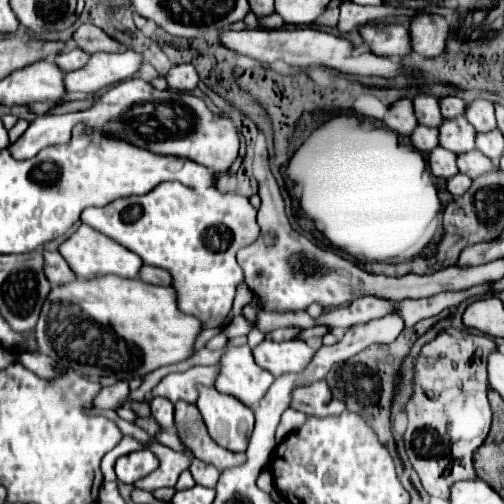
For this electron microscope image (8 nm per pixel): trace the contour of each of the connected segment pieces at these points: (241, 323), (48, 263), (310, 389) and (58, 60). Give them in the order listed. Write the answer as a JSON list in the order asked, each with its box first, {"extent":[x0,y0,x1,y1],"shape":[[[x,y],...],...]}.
[{"extent":[223,316,251,338],"shape":[[[237,316],[237,318],[233,318],[233,320],[225,326],[223,332],[227,332],[227,338],[235,338],[235,336],[247,336],[249,330],[251,330],[249,322],[247,322],[245,318]]]},{"extent":[43,250,75,286],"shape":[[[43,250],[43,256],[45,256],[45,276],[51,282],[51,286],[59,286],[75,280],[73,270],[69,268],[69,264],[63,260],[59,252]]]},{"extent":[291,380,345,416],"shape":[[[321,380],[305,388],[295,388],[291,408],[297,408],[307,416],[335,416],[345,410],[345,404],[335,400],[327,382]]]},{"extent":[53,48,89,72],"shape":[[[73,48],[73,50],[67,50],[67,52],[61,52],[53,58],[53,62],[63,70],[63,72],[71,72],[71,70],[79,70],[87,64],[89,60],[89,54],[85,54],[83,50],[79,48]]]}]

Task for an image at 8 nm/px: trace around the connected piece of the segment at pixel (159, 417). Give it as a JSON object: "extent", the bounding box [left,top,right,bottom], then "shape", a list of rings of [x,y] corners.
{"extent":[151,398,173,430],"shape":[[[153,398],[151,400],[151,414],[157,420],[157,424],[167,430],[173,426],[173,404],[165,398]]]}

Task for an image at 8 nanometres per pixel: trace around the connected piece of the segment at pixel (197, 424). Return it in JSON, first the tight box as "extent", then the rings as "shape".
{"extent":[175,402,245,472],"shape":[[[189,402],[175,404],[175,428],[181,442],[193,452],[195,458],[213,464],[219,472],[245,462],[245,454],[225,450],[211,440],[195,404]]]}

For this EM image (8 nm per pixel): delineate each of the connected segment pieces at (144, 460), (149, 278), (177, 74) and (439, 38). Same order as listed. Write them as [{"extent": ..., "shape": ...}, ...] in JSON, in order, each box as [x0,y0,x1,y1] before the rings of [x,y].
[{"extent":[115,450,157,484],"shape":[[[139,450],[133,454],[125,454],[121,458],[117,458],[115,462],[115,474],[117,480],[123,484],[133,484],[139,478],[145,478],[149,472],[153,472],[157,468],[157,458],[147,452],[147,450]]]},{"extent":[139,266,171,286],"shape":[[[143,266],[139,272],[139,278],[143,278],[143,282],[149,282],[149,284],[161,284],[161,286],[171,284],[169,272],[163,268],[157,268],[157,266]]]},{"extent":[167,64,199,92],"shape":[[[181,64],[181,66],[173,66],[167,74],[167,84],[171,90],[185,90],[185,92],[191,92],[197,88],[199,84],[199,78],[197,78],[197,72],[191,64]]]},{"extent":[409,14,449,58],"shape":[[[417,14],[417,16],[413,16],[409,22],[413,52],[417,52],[425,58],[433,58],[433,56],[443,54],[447,32],[449,32],[449,24],[439,14],[431,14],[431,16]]]}]

